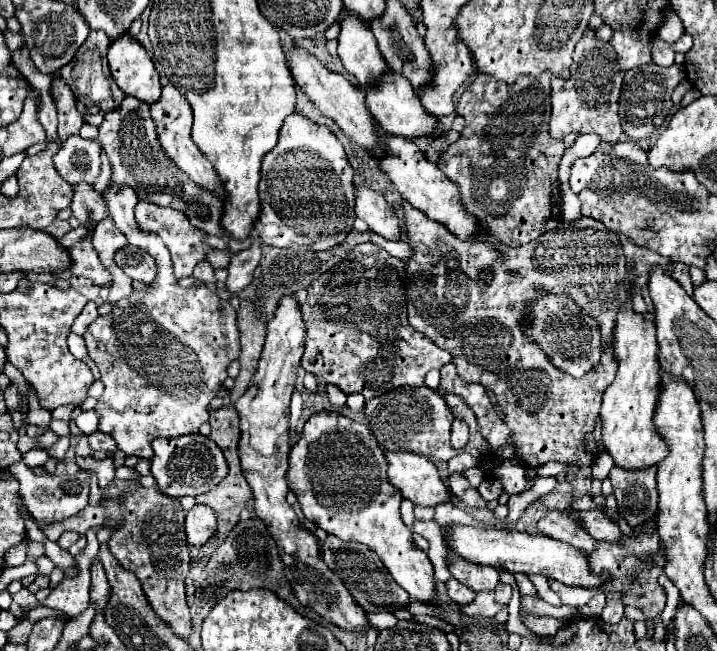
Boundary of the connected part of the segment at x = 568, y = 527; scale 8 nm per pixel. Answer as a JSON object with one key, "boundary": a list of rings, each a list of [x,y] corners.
{"boundary":[[[552,508],[544,510],[544,516],[538,520],[538,530],[550,538],[562,540],[580,548],[584,552],[594,552],[598,540],[594,540],[580,522],[580,510],[574,508]]]}

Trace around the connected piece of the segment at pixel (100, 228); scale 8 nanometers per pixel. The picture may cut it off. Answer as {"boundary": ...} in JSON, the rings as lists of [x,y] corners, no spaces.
{"boundary":[[[106,218],[104,222],[98,224],[95,226],[92,237],[94,250],[98,252],[98,256],[100,256],[100,260],[104,262],[106,268],[116,266],[114,254],[120,248],[124,248],[128,244],[128,240],[126,240],[126,236],[122,236],[122,232],[118,232],[116,224],[110,218]]]}

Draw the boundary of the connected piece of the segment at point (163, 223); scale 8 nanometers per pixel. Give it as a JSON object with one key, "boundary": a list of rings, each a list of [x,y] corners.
{"boundary":[[[140,200],[138,206],[136,206],[136,222],[138,222],[140,230],[158,234],[162,238],[162,242],[168,246],[168,250],[172,254],[172,264],[174,264],[174,276],[178,280],[186,278],[186,276],[192,276],[194,266],[198,262],[202,262],[206,258],[206,254],[212,250],[204,242],[206,234],[202,230],[194,228],[190,224],[190,220],[186,220],[184,212],[178,212],[178,210],[172,210],[172,208],[164,208],[164,206],[158,206],[158,204],[150,204],[148,200]]]}

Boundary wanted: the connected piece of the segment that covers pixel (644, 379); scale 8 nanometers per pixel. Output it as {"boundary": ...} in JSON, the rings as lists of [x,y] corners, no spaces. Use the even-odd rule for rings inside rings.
{"boundary":[[[628,284],[630,300],[626,308],[618,312],[614,328],[614,358],[618,360],[616,380],[606,388],[602,396],[602,440],[606,450],[612,454],[616,466],[620,468],[646,468],[658,464],[668,454],[668,448],[656,430],[654,412],[658,408],[658,396],[662,392],[660,362],[658,362],[658,342],[656,324],[646,320],[644,314],[634,312],[632,306],[634,284]]]}

